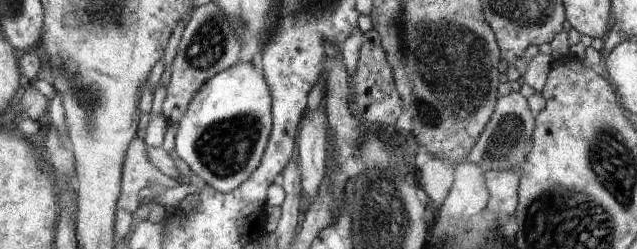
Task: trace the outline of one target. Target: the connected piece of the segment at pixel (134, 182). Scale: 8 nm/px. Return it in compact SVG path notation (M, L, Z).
M138 136L132 140L129 144L129 149L125 152L124 160L122 161L122 174L121 174L121 195L118 197L117 207L118 209L124 209L126 212L129 212L129 215L133 218L135 217L135 211L139 209L139 191L143 189L143 187L147 187L151 182L159 184L161 186L165 186L166 188L179 186L180 183L177 183L174 178L167 177L165 173L161 173L151 162L147 159L145 148L144 148L143 138L139 138Z

